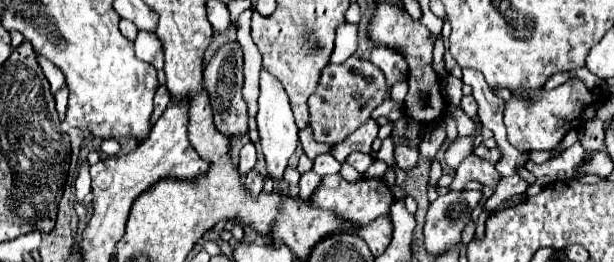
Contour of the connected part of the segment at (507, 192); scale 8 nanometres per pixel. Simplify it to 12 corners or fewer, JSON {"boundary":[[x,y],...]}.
{"boundary":[[519,175],[503,177],[493,197],[471,213],[474,223],[483,211],[493,211],[503,201],[525,193],[527,183]]}

